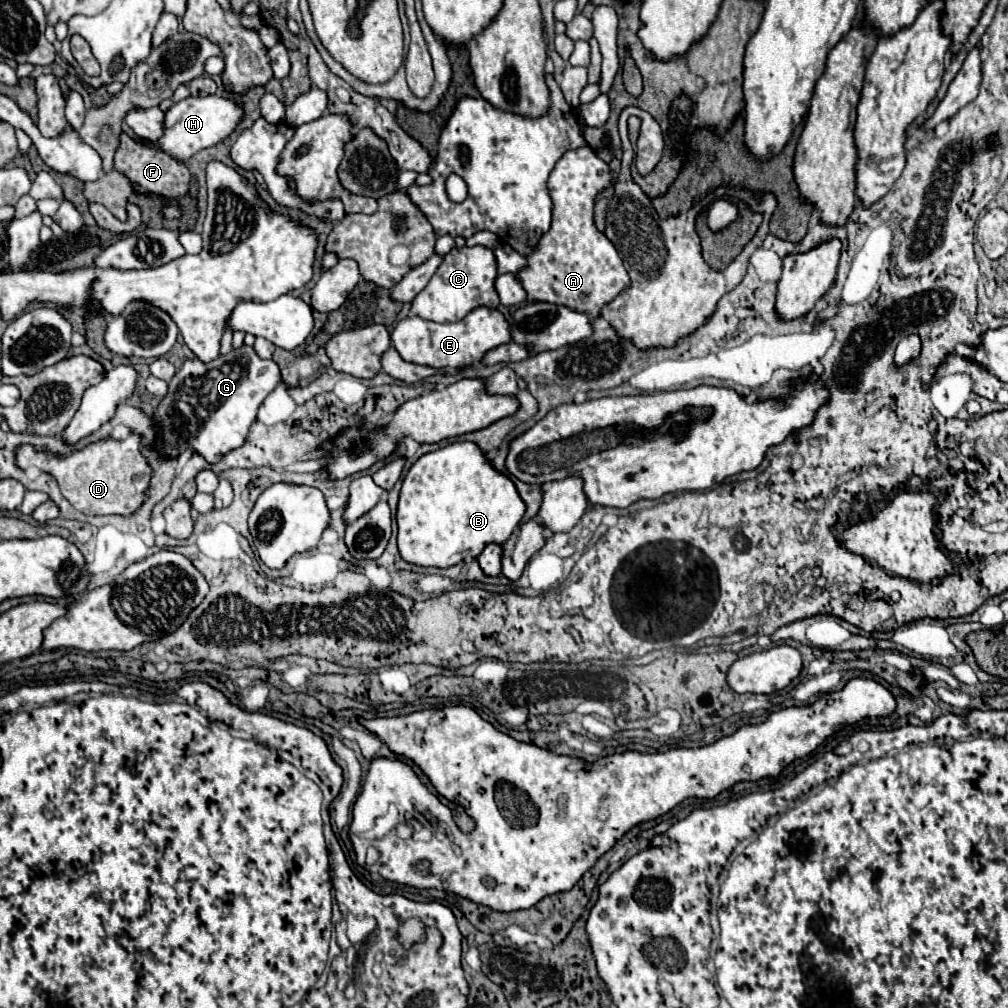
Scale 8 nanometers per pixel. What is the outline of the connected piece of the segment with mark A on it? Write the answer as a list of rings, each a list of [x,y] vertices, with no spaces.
[[[589,145],[569,149],[561,155],[547,181],[553,201],[551,229],[543,233],[537,247],[527,257],[527,269],[517,273],[529,301],[567,305],[585,311],[591,321],[595,321],[601,307],[613,301],[629,285],[629,275],[617,249],[593,223],[593,201],[609,183],[611,175],[607,163],[599,159]]]

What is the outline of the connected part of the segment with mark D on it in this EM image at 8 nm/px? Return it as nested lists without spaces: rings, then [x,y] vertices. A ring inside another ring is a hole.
[[[129,433],[127,439],[105,437],[95,443],[85,445],[79,451],[69,455],[57,455],[49,449],[37,449],[35,445],[17,447],[17,467],[37,467],[43,473],[49,473],[59,483],[63,497],[85,515],[119,515],[127,517],[135,513],[145,501],[151,485],[153,469],[141,453],[141,435]]]

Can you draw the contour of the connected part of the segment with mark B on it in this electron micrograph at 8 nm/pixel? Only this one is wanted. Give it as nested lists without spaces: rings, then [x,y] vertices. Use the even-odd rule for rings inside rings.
[[[457,441],[419,457],[403,479],[397,507],[399,553],[405,561],[415,565],[451,567],[467,557],[479,557],[489,543],[505,543],[523,515],[525,501],[521,501],[515,483],[491,465],[477,443]]]

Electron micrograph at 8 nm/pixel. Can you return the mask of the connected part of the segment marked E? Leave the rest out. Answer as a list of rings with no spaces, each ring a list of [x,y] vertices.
[[[477,307],[457,323],[435,323],[421,317],[407,317],[395,325],[395,329],[391,331],[391,341],[399,355],[409,363],[427,365],[433,369],[461,369],[479,363],[487,351],[509,343],[511,337],[509,323],[501,311],[491,307]]]

